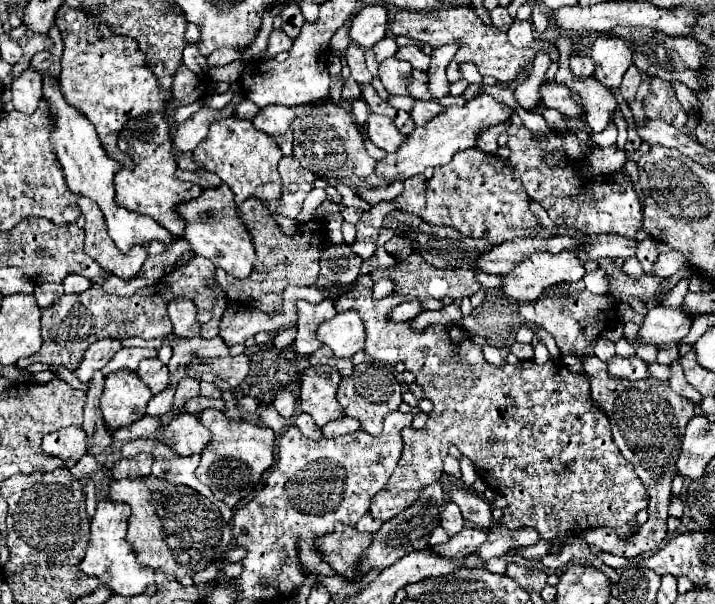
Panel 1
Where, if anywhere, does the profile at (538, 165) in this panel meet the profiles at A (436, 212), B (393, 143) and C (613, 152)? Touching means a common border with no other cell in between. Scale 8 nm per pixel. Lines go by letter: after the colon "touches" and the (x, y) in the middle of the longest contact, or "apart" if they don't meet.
A: touches (520, 179)
B: apart
C: touches (592, 169)

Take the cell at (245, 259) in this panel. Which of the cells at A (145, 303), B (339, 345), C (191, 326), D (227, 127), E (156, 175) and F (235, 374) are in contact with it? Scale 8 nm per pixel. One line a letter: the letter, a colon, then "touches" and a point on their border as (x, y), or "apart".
A: touches (207, 258)
B: apart
C: apart
D: touches (232, 193)
E: touches (180, 216)
F: apart

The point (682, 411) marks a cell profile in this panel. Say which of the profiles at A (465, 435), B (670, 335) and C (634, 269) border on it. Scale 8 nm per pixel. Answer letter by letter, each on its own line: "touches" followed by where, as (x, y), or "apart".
A: touches (627, 459)
B: apart
C: apart

